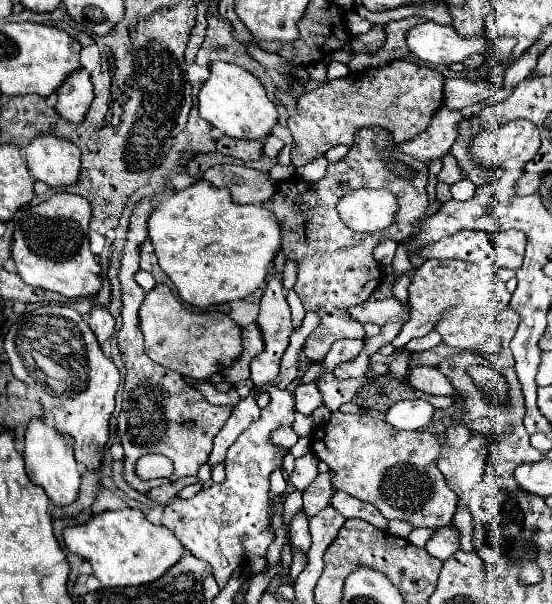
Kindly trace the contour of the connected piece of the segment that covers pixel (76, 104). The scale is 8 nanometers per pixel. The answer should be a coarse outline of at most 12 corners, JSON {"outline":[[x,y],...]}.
{"outline":[[82,68],[56,92],[56,112],[80,124],[92,104],[90,74]]}

